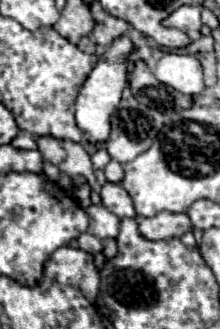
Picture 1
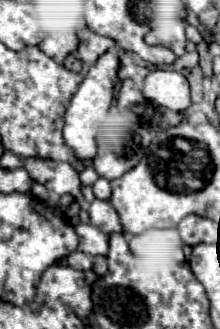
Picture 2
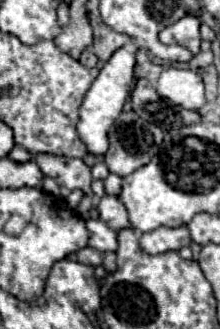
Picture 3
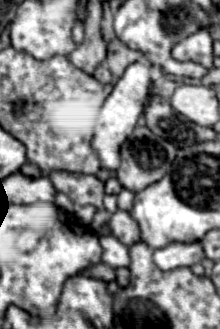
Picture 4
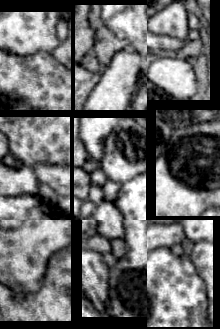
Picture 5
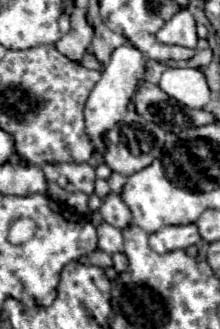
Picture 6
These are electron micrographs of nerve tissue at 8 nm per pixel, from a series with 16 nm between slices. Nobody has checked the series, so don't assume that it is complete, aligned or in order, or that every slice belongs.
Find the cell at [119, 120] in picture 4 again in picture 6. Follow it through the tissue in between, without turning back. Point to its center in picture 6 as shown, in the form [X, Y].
[108, 101]

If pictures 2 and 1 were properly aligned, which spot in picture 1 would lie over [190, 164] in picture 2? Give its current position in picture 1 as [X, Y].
[203, 148]

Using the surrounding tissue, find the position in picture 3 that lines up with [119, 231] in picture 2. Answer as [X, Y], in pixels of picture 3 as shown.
[129, 228]

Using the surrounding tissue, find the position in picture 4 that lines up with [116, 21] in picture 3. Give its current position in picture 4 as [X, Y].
[130, 37]

